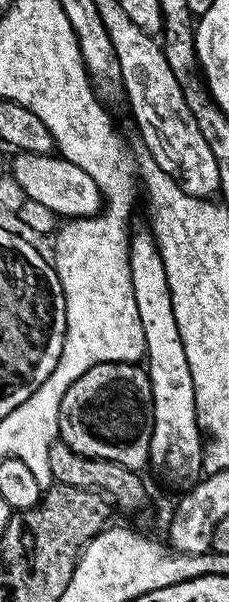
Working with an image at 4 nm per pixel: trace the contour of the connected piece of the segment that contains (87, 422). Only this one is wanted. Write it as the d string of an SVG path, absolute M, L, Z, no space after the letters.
M139 363L93 365L93 369L89 369L89 373L81 373L81 377L77 377L73 385L69 385L65 397L61 397L58 438L69 445L69 449L73 449L78 455L84 455L86 459L104 459L131 471L142 472L149 463L149 441L152 433L151 382L146 370Z

